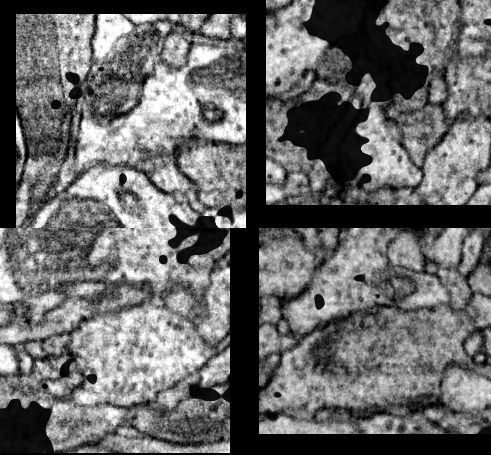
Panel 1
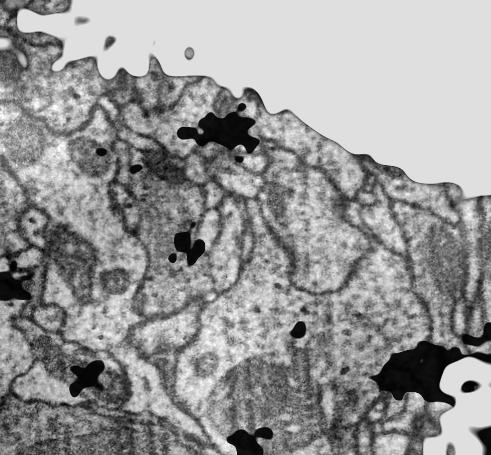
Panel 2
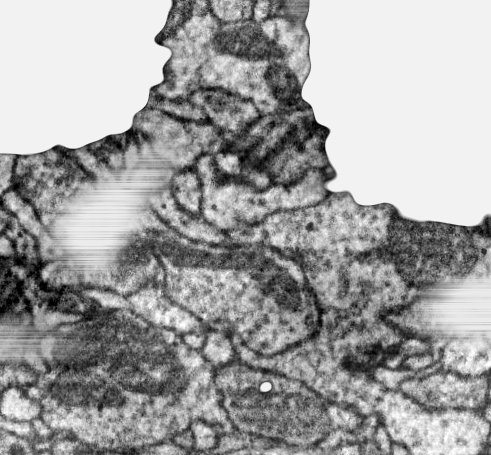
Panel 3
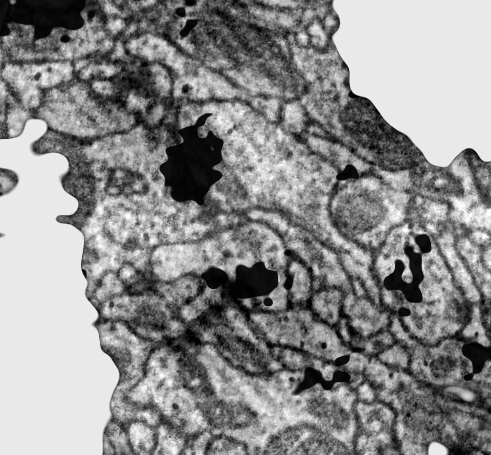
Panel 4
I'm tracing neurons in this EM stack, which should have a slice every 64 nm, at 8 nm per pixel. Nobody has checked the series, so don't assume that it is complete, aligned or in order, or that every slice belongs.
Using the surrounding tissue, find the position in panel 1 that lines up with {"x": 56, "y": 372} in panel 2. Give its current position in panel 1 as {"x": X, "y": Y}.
{"x": 123, "y": 47}

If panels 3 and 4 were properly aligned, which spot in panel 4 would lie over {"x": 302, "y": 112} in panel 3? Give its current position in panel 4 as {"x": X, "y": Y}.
{"x": 172, "y": 334}

